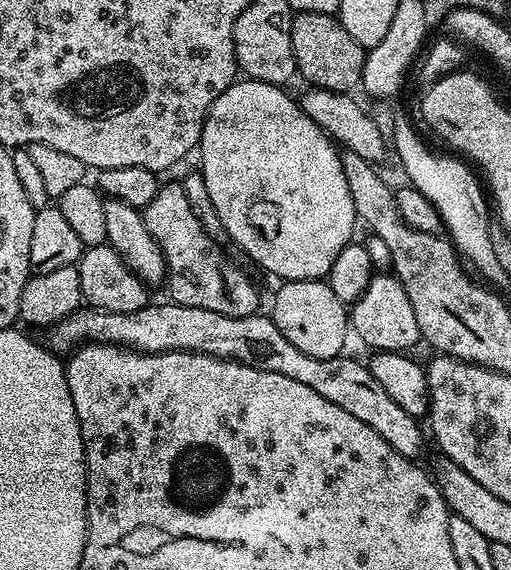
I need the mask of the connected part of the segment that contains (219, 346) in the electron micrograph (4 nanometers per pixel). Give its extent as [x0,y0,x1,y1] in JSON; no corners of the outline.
[48,303,422,459]

